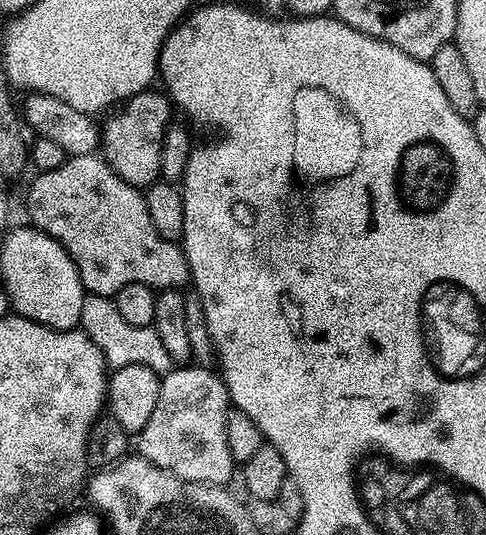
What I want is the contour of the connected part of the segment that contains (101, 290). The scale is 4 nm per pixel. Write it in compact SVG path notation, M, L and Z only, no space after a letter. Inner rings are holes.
M99 154L73 155L65 158L58 169L41 171L28 187L28 215L31 226L54 237L74 261L88 295L115 297L122 285L141 283L153 289L180 289L190 279L188 258L177 244L154 229L150 213L146 213L144 191L118 177Z

